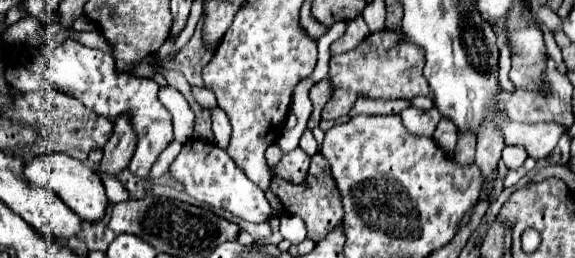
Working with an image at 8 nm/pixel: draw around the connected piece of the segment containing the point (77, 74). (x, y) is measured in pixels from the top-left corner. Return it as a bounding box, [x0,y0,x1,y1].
[44,38,174,178]

